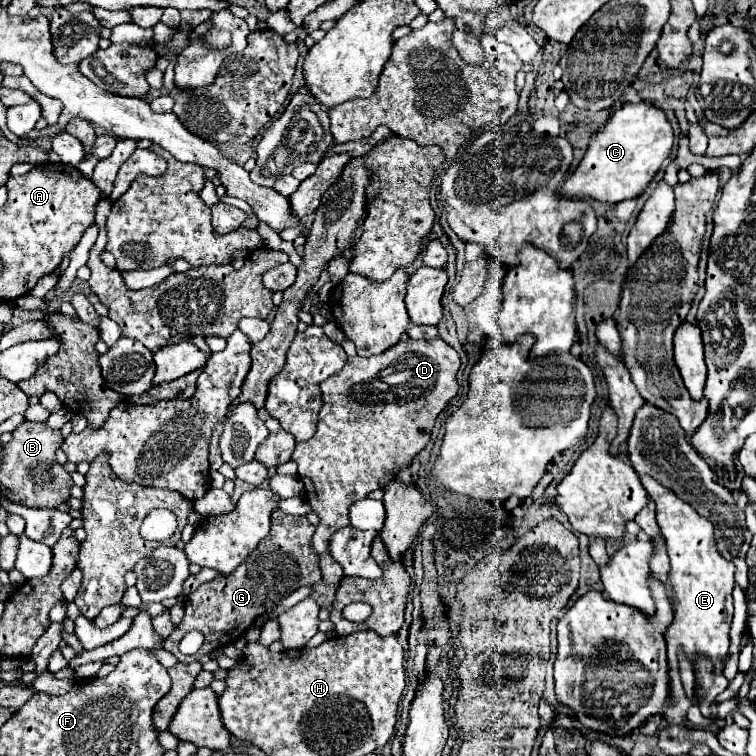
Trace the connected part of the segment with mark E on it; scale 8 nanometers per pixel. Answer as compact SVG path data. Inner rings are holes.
M642 475L640 477L648 497L656 503L656 519L658 525L662 529L662 535L666 539L666 551L668 551L668 559L670 559L670 581L672 581L672 593L676 599L676 611L674 611L674 621L672 625L666 629L666 643L668 643L668 661L670 661L670 707L666 709L664 717L670 723L682 723L686 719L686 711L692 705L698 705L696 699L688 699L684 695L682 689L682 681L680 681L680 671L678 671L678 661L676 661L676 651L684 649L688 657L692 657L696 651L708 655L714 665L716 665L716 673L722 673L722 659L728 653L730 647L730 623L732 623L732 589L734 589L734 565L730 561L726 561L718 549L716 549L716 539L714 539L714 523L702 515L698 515L698 511L694 511L694 507L690 507L686 501L682 501L680 497L676 497L668 487L658 485L656 479L652 479L650 475Z

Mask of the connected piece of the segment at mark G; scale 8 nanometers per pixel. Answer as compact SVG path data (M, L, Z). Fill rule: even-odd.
M276 509L272 515L272 531L256 551L248 555L244 563L240 563L230 575L220 575L210 583L202 583L196 591L192 591L184 603L184 619L176 629L168 635L164 649L178 657L182 663L198 661L200 655L208 655L212 649L228 645L248 631L256 617L276 607L284 597L296 591L302 585L322 581L322 573L318 567L318 555L312 547L312 535L316 527L306 517L294 517ZM188 631L200 631L204 635L204 643L198 653L182 655L178 645Z

